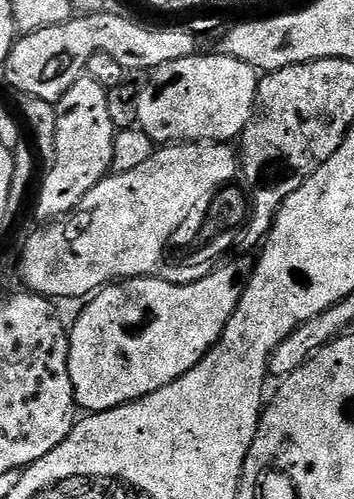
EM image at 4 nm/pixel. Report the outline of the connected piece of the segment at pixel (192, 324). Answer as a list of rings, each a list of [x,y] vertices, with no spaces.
[[[240,257],[229,265],[222,265],[189,285],[175,285],[158,277],[130,277],[105,285],[87,302],[89,305],[70,325],[68,335],[70,383],[74,387],[77,406],[85,414],[122,407],[174,383],[174,379],[186,375],[186,371],[194,368],[215,347],[250,283],[254,261]]]

